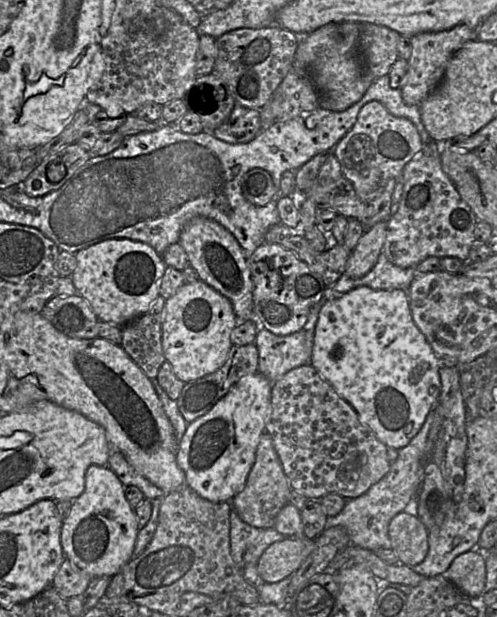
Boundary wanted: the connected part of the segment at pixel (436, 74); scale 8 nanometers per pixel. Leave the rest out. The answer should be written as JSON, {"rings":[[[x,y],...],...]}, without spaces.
{"rings":[[[465,24],[444,31],[424,32],[411,36],[411,56],[408,59],[407,73],[400,87],[403,101],[408,105],[420,107],[424,99],[441,82],[450,58],[470,40],[477,40],[476,30]]]}

